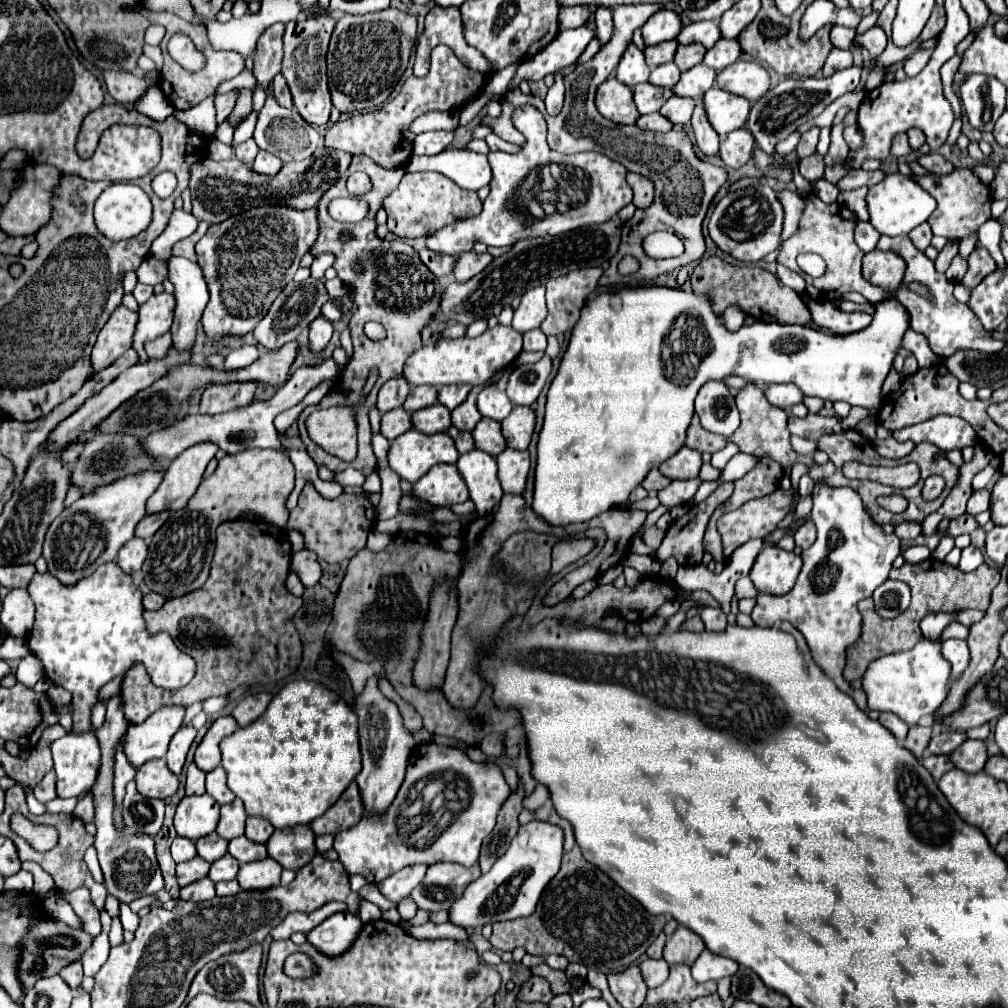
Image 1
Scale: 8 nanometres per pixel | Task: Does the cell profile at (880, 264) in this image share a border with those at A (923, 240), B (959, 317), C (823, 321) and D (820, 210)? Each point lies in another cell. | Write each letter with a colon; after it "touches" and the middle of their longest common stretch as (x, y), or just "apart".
A: apart
B: touches (902, 258)
C: apart
D: touches (869, 281)

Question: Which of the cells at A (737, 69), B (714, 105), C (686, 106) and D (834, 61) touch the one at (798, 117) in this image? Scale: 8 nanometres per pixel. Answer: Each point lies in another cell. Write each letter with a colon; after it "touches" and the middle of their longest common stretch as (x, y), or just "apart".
A: touches (761, 96)
B: touches (748, 115)
C: apart
D: touches (837, 71)

